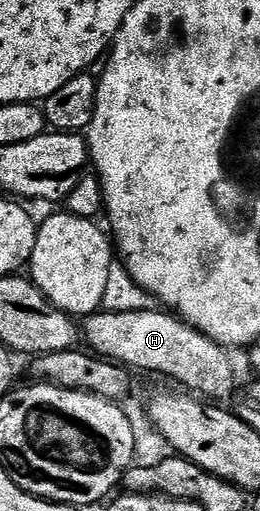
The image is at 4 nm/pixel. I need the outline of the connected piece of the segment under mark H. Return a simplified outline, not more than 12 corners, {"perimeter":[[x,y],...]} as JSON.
{"perimeter":[[161,309],[88,316],[88,350],[209,401],[230,352]]}

